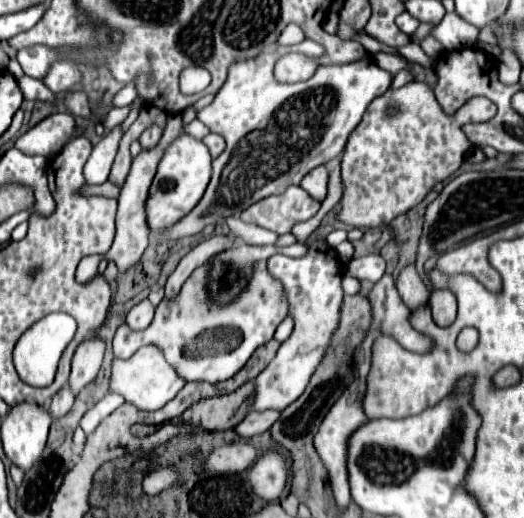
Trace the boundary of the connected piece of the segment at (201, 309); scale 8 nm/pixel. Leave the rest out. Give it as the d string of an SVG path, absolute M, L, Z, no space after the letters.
M263 262L255 266L251 286L247 286L247 292L239 296L235 304L227 304L227 308L215 308L215 304L207 304L205 280L207 266L201 266L193 272L191 278L187 278L175 300L163 300L159 304L149 328L131 332L131 328L123 324L113 340L115 356L129 358L141 346L155 344L163 348L167 360L179 368L179 374L187 382L207 380L215 384L237 374L247 364L251 354L273 338L275 328L283 322L287 312L287 304L283 304L283 288L279 288L279 282L271 278Z

